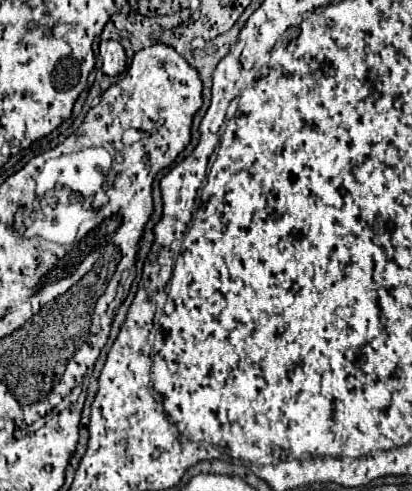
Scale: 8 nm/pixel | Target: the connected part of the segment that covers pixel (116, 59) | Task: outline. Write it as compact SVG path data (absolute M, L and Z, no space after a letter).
M101 41L101 69L105 75L119 75L125 65L127 65L127 57L125 57L125 49L119 41Z

